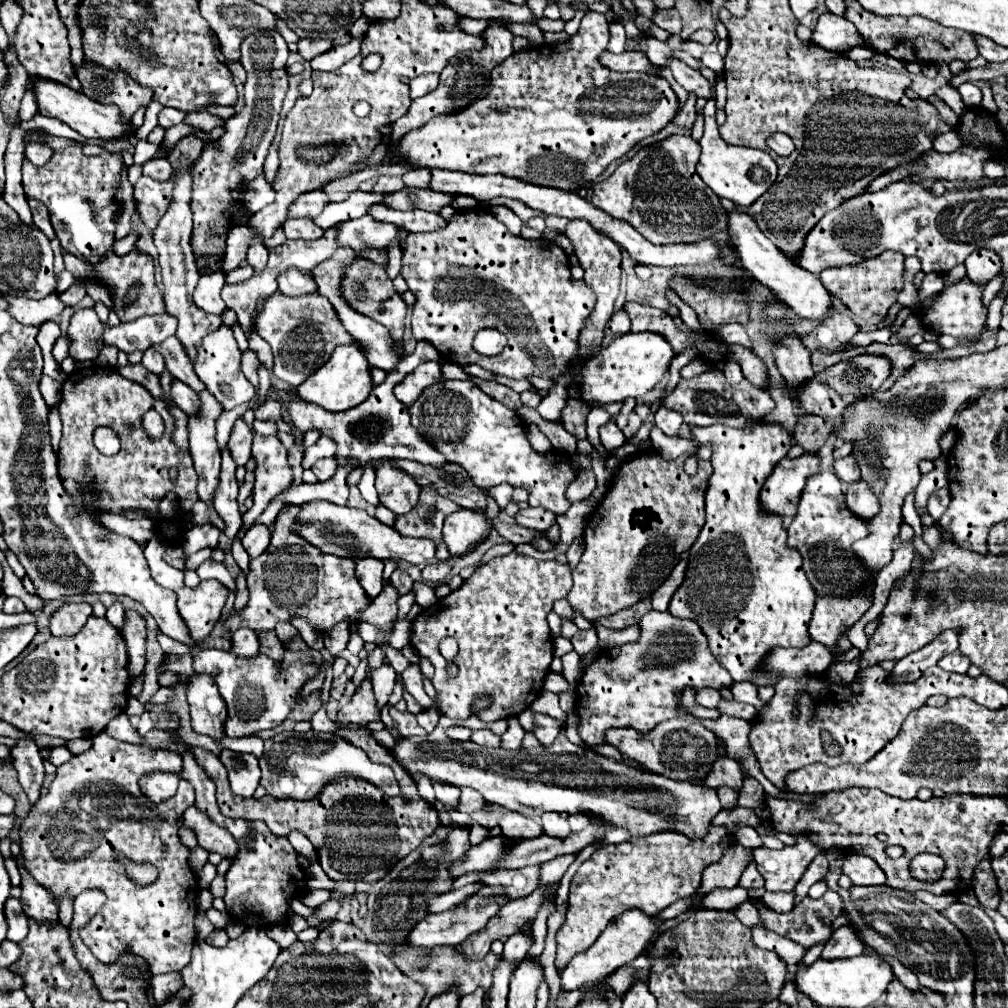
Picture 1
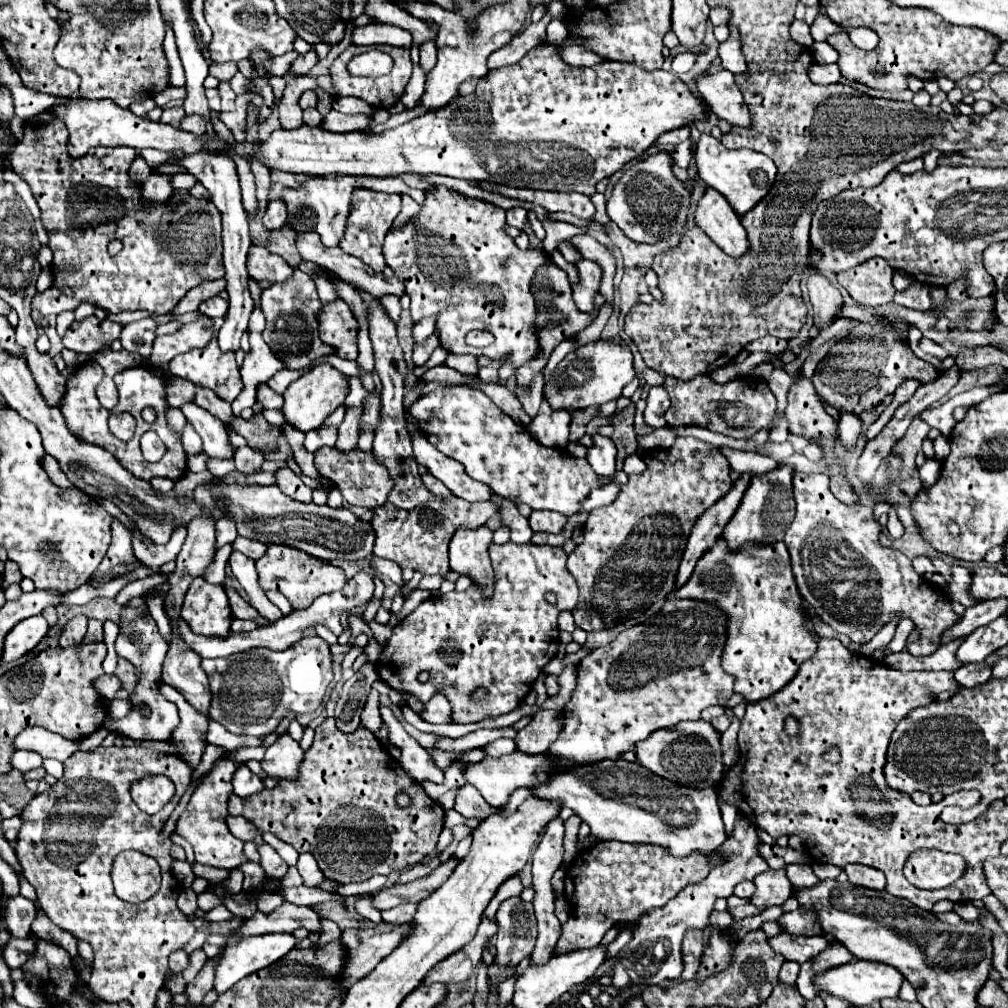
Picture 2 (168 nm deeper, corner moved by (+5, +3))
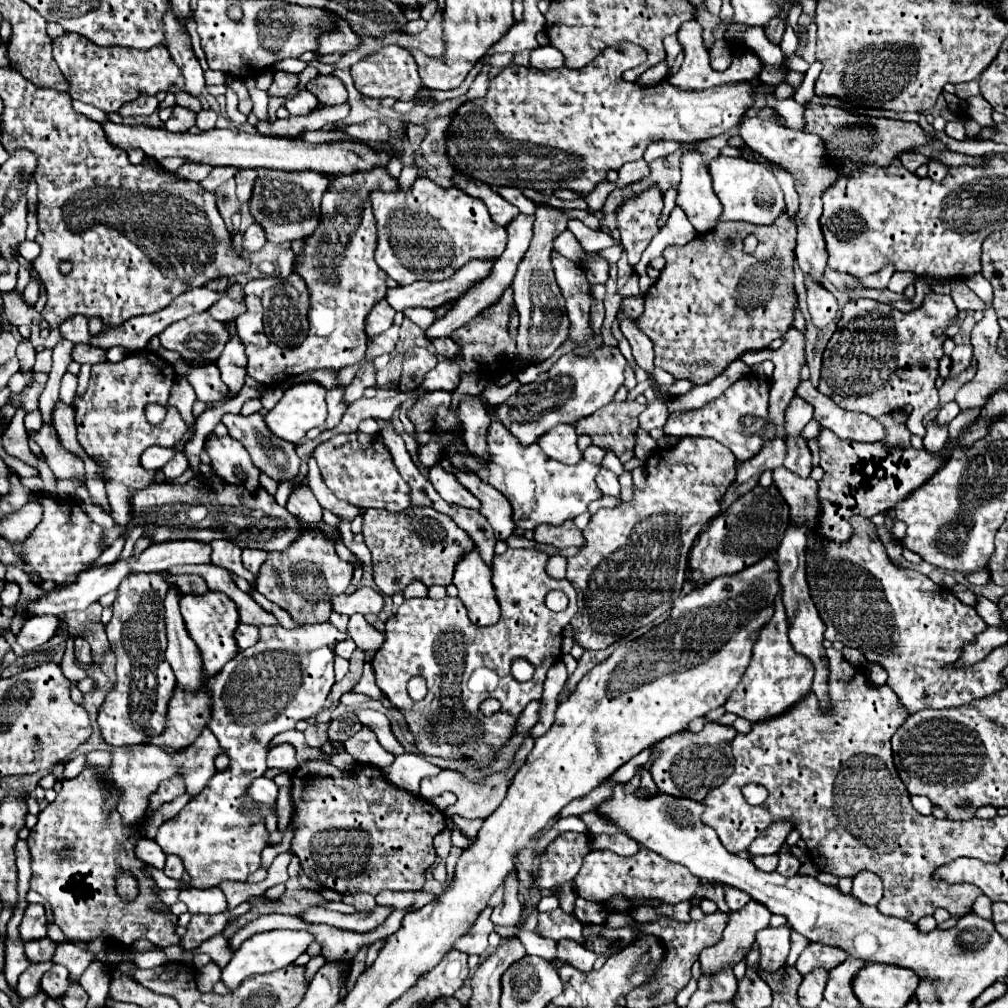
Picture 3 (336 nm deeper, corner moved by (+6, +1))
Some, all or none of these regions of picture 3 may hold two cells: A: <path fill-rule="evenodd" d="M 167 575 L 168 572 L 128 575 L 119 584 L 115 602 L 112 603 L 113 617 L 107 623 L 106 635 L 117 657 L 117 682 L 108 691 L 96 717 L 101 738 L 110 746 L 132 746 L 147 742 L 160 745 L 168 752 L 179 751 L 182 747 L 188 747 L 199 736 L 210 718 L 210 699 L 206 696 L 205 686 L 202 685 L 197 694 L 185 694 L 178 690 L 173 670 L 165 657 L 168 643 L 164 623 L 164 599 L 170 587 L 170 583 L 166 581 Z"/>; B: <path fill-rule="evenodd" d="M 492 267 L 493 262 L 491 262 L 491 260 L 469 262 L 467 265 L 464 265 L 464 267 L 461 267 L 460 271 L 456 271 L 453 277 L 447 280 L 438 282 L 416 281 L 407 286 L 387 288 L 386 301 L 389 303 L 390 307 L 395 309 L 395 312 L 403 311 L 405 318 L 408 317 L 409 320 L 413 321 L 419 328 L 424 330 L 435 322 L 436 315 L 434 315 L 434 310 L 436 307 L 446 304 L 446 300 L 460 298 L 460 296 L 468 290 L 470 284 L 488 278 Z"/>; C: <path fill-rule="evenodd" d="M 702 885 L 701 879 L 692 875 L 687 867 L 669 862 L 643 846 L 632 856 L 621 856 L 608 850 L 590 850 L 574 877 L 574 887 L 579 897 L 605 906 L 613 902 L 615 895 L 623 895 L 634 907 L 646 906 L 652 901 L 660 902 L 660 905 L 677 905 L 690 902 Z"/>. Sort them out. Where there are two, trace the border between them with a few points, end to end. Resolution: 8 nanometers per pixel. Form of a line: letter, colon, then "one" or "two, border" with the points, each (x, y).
A: two, border (175, 685), (173, 695), (168, 703), (164, 729), (160, 734), (151, 736), (147, 741)
B: two, border (433, 310), (425, 307), (412, 307), (404, 312)
C: one

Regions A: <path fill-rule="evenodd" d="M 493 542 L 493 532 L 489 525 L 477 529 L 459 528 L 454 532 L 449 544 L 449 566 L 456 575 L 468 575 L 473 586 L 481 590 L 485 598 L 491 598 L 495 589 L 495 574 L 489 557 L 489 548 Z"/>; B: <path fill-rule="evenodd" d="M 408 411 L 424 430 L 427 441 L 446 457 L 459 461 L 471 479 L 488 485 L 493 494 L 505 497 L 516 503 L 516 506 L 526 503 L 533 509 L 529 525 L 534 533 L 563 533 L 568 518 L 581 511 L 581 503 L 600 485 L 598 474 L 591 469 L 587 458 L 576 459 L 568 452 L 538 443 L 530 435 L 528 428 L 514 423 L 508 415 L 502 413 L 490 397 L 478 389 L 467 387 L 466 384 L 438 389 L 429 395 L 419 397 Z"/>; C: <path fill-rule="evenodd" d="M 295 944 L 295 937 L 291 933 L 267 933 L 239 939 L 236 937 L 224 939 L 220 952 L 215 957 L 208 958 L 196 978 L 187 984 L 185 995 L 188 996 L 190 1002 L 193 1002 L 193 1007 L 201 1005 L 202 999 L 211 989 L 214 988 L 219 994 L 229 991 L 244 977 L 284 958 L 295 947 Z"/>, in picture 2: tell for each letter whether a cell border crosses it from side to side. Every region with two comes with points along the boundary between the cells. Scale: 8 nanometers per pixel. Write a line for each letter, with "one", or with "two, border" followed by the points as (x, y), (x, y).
A: one
B: two, border (533, 510), (554, 510), (568, 517)
C: two, border (229, 939), (214, 969), (213, 987)

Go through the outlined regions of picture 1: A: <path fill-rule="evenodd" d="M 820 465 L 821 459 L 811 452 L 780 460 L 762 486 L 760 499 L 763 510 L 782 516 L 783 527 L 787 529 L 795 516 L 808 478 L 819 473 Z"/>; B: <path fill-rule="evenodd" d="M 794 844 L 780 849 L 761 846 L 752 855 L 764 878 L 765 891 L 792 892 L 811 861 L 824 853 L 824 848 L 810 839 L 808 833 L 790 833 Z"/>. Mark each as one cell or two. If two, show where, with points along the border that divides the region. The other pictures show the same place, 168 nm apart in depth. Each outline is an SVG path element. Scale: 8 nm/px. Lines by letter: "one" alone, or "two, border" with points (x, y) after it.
A: one
B: one

